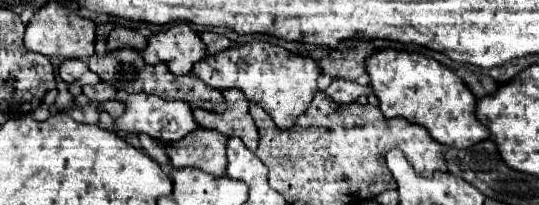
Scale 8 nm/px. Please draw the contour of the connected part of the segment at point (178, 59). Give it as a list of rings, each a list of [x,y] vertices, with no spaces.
[[[175,24],[165,32],[157,32],[149,38],[149,46],[143,52],[147,64],[165,62],[175,76],[189,74],[193,64],[207,54],[207,48],[199,34],[191,32],[187,24]]]

